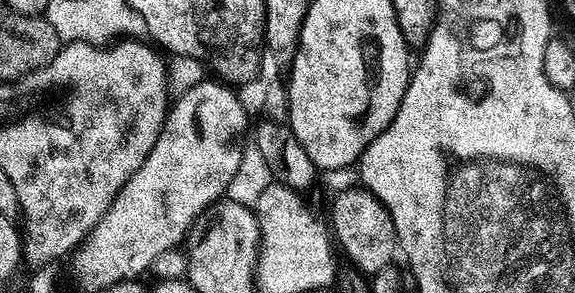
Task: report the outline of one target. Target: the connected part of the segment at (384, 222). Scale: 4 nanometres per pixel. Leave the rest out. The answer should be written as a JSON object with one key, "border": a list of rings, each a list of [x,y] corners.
{"border":[[[362,185],[345,188],[332,201],[329,227],[338,250],[343,250],[347,254],[346,262],[368,277],[372,277],[379,269],[391,265],[395,259],[394,255],[397,255],[393,217],[387,212],[386,205]]]}

